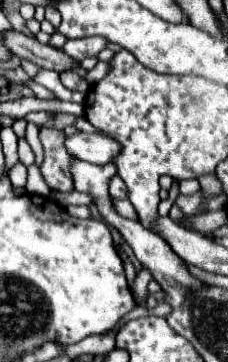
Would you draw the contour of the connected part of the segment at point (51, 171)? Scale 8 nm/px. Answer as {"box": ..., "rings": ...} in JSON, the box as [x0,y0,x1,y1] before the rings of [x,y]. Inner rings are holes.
{"box":[40,130,74,192],"rings":[[[40,130],[40,142],[44,146],[44,162],[40,166],[42,176],[46,184],[52,190],[60,192],[72,192],[74,182],[72,182],[72,154],[68,154],[64,146],[66,134],[62,130]]]}

